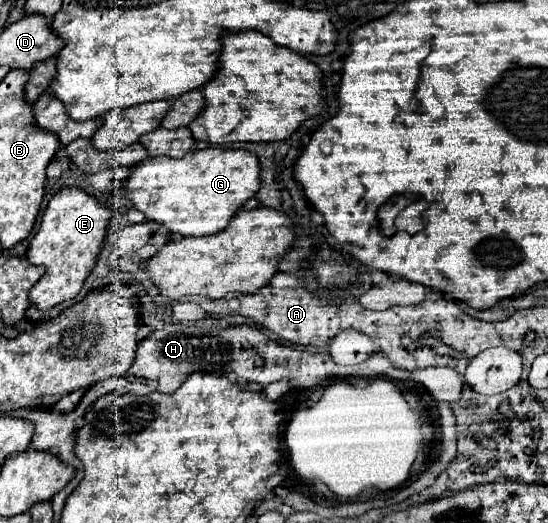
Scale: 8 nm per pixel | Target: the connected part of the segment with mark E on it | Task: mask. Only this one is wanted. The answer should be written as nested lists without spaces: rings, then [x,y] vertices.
[[[67,187],[51,197],[43,213],[41,227],[27,249],[27,261],[31,265],[45,267],[43,277],[29,291],[29,301],[37,309],[47,311],[65,299],[73,299],[81,291],[83,281],[93,269],[95,257],[103,245],[111,217],[111,209],[103,207],[95,197],[77,187]]]

